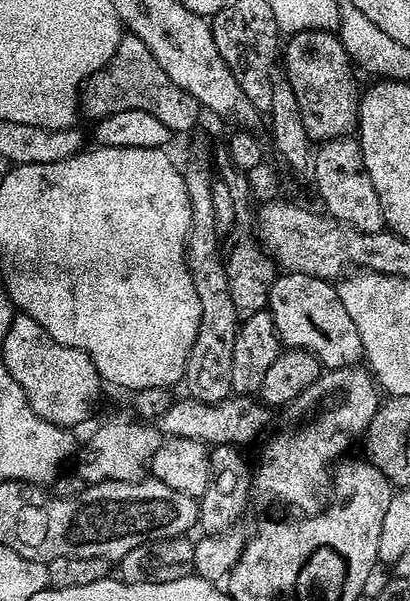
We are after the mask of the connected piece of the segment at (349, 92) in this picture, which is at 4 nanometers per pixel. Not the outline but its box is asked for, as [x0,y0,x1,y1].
[282,30,360,141]

